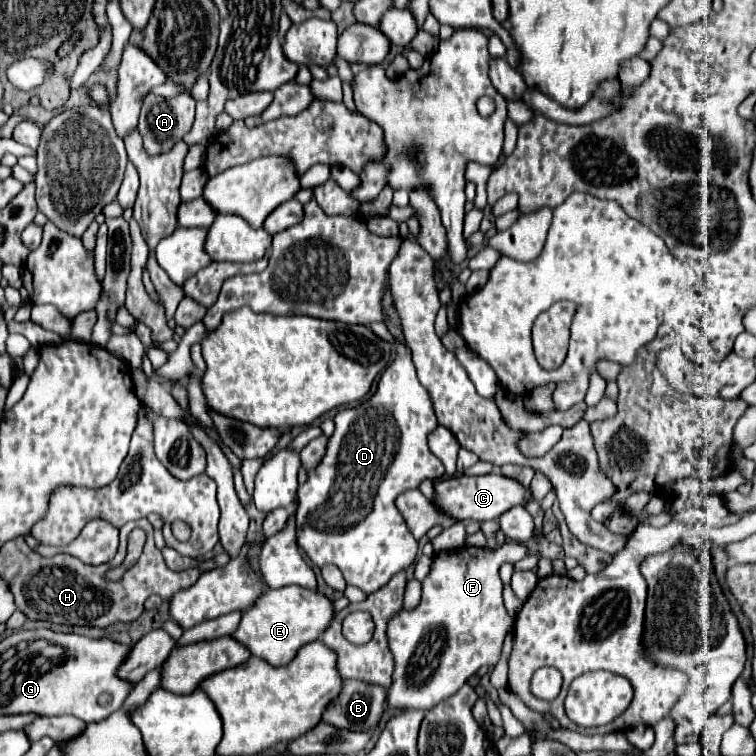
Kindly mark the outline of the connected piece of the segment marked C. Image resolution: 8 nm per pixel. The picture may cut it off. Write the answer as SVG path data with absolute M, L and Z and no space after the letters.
M489 473L489 475L479 475L479 477L461 475L461 477L443 479L443 481L435 483L435 491L437 491L437 501L435 503L441 507L441 511L445 511L447 515L451 515L459 521L499 519L499 515L503 515L511 507L525 505L527 501L531 501L529 487L525 487L519 481L509 479L501 473Z

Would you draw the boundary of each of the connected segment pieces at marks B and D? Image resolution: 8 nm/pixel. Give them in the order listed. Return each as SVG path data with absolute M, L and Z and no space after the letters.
M345 681L341 695L325 709L325 723L349 731L373 731L383 715L387 691L369 683Z
M389 287L385 291L383 309L387 313L387 327L397 337L397 359L383 371L377 393L365 401L361 407L353 409L341 409L335 415L335 433L327 441L327 449L323 459L315 469L311 469L307 475L307 481L297 491L297 511L295 511L295 523L297 523L297 543L309 559L323 567L327 563L333 563L341 569L347 585L355 585L363 589L365 593L373 593L381 589L395 573L405 571L409 565L415 563L417 557L417 541L407 529L405 521L399 517L399 511L395 507L397 495L417 489L425 479L437 481L443 477L445 469L443 463L429 451L427 437L439 427L439 421L433 413L429 391L419 383L415 375L415 367L411 363L411 351L403 345L403 329L389 293Z

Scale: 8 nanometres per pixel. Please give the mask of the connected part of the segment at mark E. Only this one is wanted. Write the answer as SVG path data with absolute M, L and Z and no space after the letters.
M299 585L283 589L267 589L255 607L241 617L239 629L233 633L253 655L265 659L271 665L287 665L299 651L299 647L317 641L335 617L333 601L319 591L311 591Z

